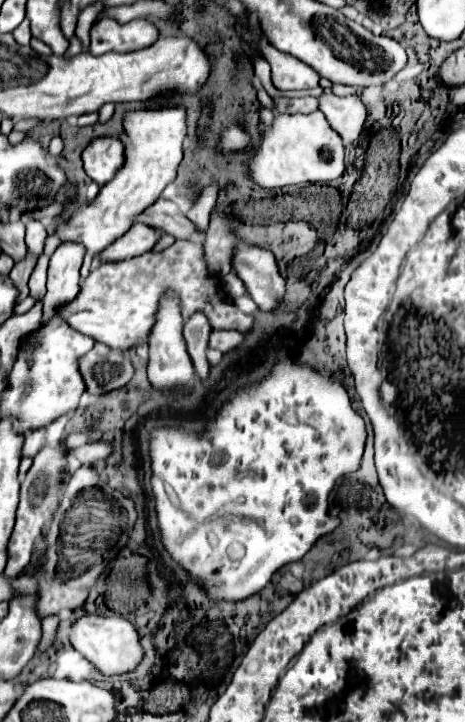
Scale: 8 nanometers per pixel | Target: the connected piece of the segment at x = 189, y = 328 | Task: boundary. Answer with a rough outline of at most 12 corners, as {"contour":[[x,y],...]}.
{"contour":[[203,312],[183,326],[187,352],[195,372],[209,376],[205,356],[211,324]]}

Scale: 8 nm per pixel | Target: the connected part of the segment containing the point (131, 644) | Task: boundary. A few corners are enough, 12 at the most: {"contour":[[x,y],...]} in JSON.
{"contour":[[85,614],[69,642],[105,676],[133,670],[137,630],[121,616]]}

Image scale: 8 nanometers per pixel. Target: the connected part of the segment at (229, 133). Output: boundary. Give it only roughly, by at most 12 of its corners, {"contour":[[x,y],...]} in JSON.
{"contour":[[231,124],[219,150],[237,152],[249,144],[249,134]]}

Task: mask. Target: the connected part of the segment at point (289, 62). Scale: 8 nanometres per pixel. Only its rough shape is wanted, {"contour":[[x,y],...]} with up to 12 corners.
{"contour":[[271,44],[263,52],[277,90],[319,86],[311,66]]}

